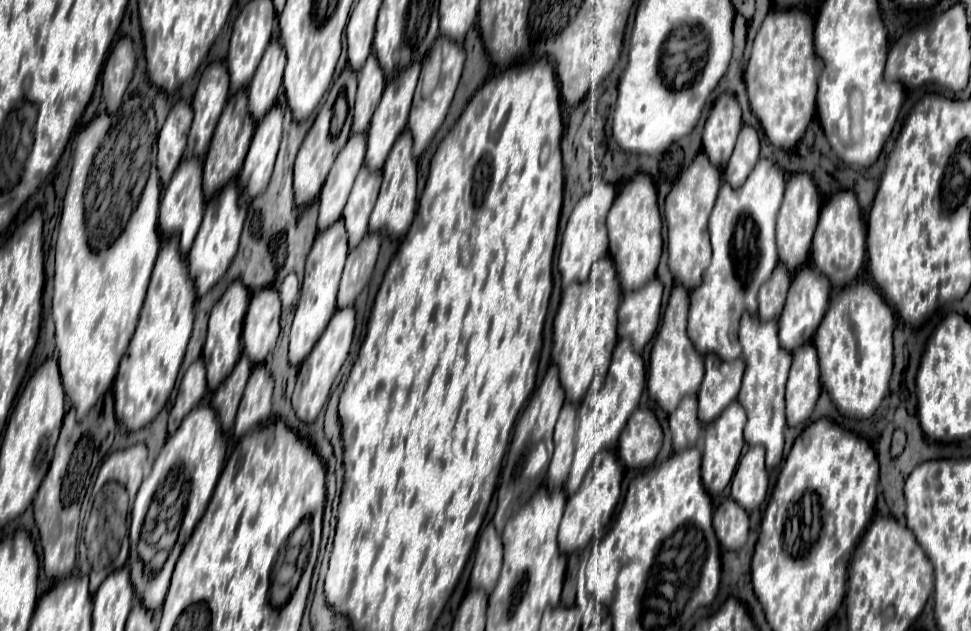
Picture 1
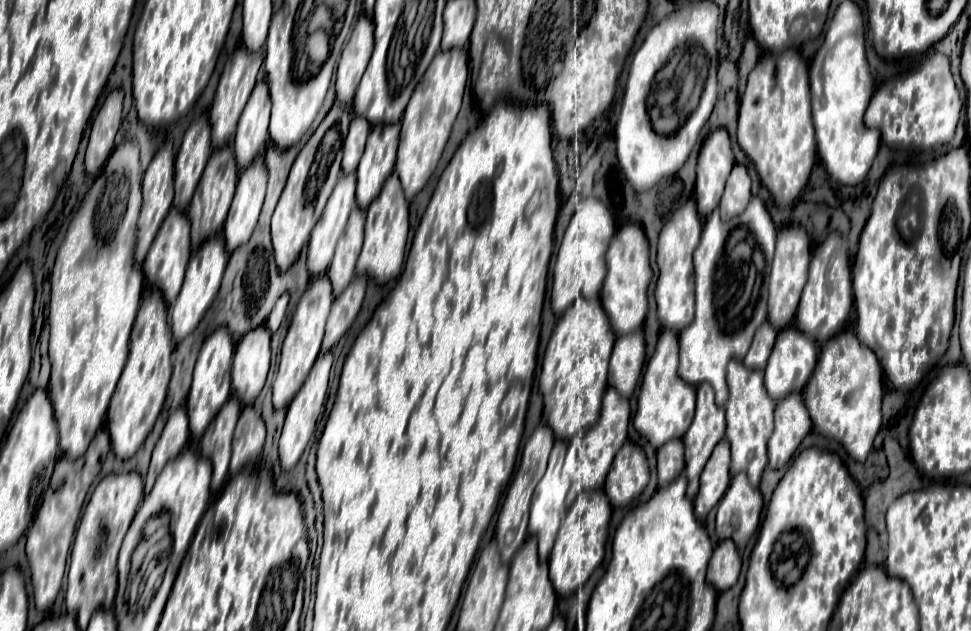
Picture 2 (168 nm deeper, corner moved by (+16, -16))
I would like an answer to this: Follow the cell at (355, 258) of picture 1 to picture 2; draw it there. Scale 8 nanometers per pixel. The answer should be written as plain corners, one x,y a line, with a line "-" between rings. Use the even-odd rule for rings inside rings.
362,276
362,278
354,278
350,286
344,290
344,294
334,300
332,312
326,324
322,352
330,352
340,342
340,338
350,330
350,326
354,324
362,308
364,294
366,294
366,278

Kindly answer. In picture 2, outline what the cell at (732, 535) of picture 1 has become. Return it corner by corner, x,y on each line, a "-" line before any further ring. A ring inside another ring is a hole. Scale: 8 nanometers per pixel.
724,540
712,554
708,574
706,574
706,582
718,594
722,594
738,582
740,570
742,570
742,560
738,556
736,546
732,544
732,540

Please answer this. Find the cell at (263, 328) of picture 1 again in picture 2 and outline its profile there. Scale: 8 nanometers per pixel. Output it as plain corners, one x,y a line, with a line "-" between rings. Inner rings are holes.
260,326
238,344
232,362
232,388
244,406
252,406
270,370
270,332

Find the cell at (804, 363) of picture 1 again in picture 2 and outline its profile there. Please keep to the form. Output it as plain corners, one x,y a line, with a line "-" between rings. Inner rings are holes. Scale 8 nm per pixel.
802,394
786,396
776,404
776,428
768,440
770,468
780,470
794,456
806,434
812,430
812,420
804,406

